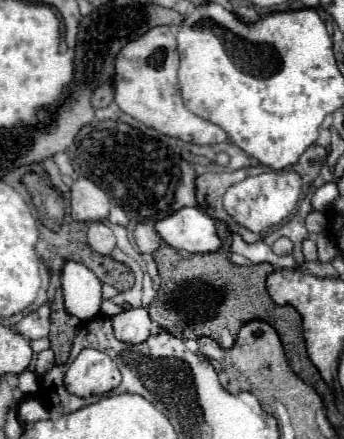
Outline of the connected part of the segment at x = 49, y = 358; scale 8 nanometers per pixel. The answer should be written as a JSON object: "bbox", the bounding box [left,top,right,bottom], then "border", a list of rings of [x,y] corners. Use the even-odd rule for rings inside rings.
{"bbox":[36,350,54,374],"border":[[[42,350],[36,360],[36,374],[46,374],[54,366],[54,352],[52,350]]]}

